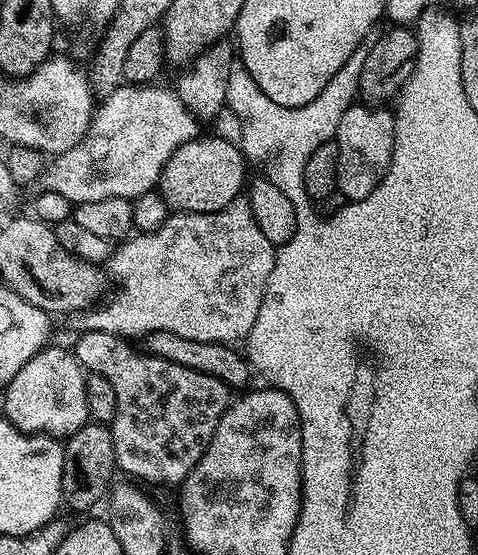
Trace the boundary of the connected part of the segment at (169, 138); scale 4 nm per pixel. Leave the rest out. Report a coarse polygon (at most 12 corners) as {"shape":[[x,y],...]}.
{"shape":[[120,84],[45,171],[73,204],[155,190],[200,123]]}

